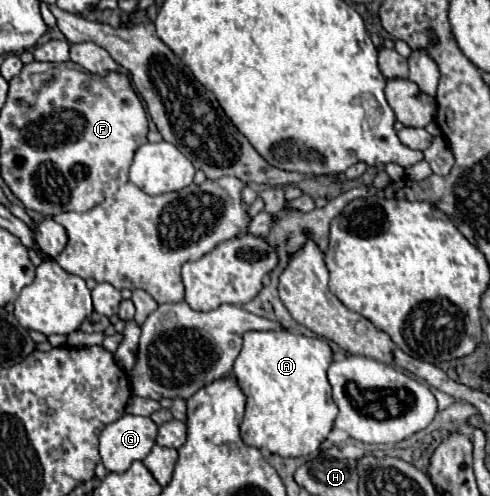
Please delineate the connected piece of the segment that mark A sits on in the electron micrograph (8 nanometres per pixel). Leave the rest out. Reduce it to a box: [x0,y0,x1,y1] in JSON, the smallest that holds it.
[232,328,336,456]

